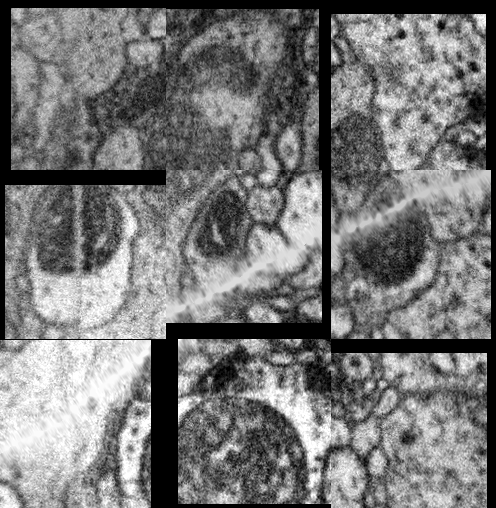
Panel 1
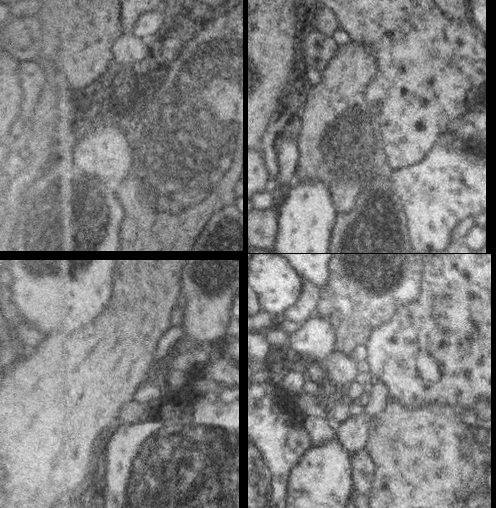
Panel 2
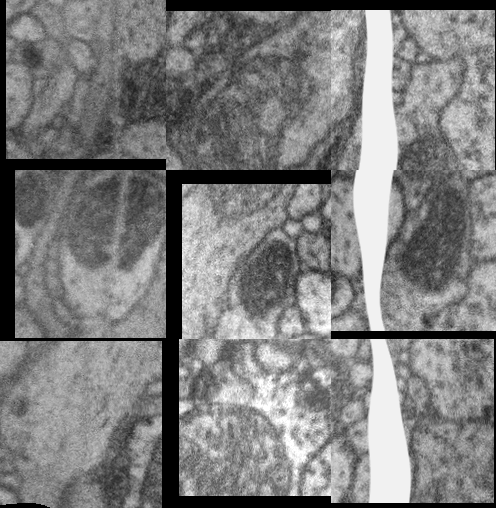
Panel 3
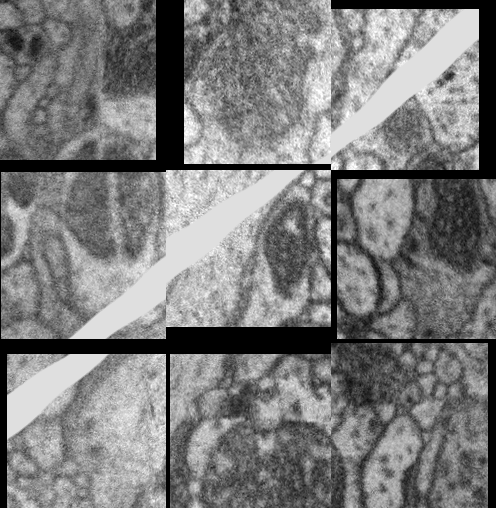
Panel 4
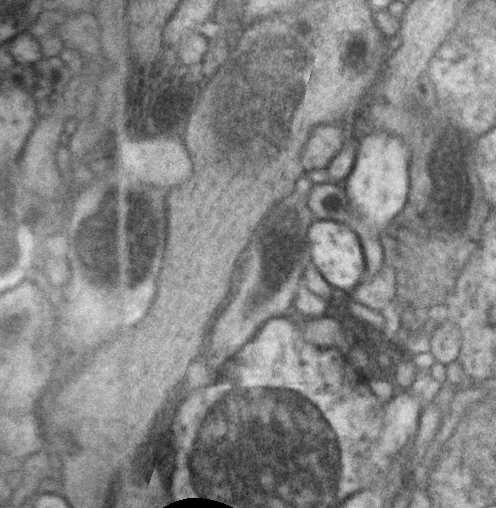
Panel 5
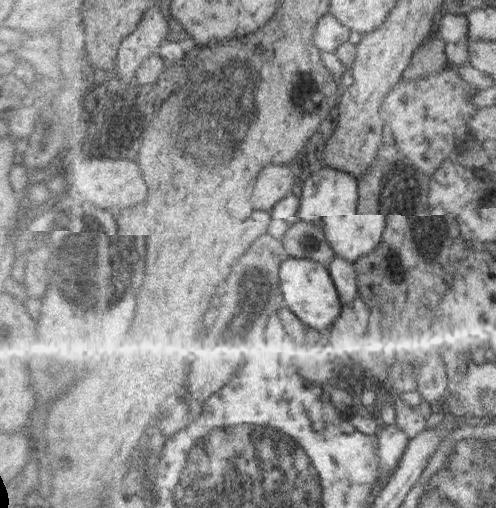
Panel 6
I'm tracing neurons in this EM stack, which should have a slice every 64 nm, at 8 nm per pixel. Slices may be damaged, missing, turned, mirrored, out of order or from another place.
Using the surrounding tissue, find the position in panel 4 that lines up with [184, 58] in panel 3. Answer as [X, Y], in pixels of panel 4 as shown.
[197, 3]

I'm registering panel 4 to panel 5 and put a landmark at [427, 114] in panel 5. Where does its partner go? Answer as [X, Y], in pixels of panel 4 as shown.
[412, 131]

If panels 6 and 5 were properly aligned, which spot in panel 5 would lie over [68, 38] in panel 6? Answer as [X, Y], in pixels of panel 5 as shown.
[112, 21]

